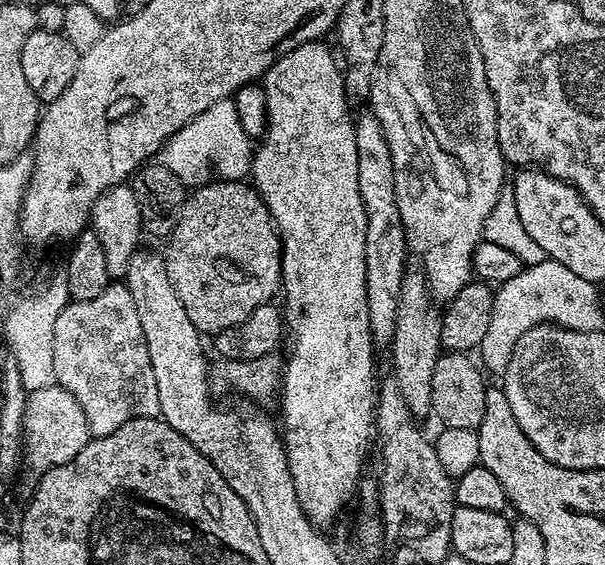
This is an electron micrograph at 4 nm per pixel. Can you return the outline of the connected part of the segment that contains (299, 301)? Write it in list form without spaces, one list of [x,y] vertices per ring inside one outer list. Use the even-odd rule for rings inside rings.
[[[324,42],[300,44],[294,50],[284,52],[269,66],[262,77],[266,94],[266,110],[268,126],[263,136],[259,137],[252,154],[252,171],[250,183],[268,207],[269,214],[276,224],[276,233],[280,235],[280,261],[282,262],[282,311],[288,348],[288,360],[282,364],[282,387],[278,393],[280,412],[284,415],[282,439],[286,458],[290,466],[290,478],[294,478],[294,490],[298,494],[298,502],[310,523],[317,526],[332,524],[340,516],[340,511],[348,504],[348,499],[355,497],[362,479],[360,471],[364,468],[364,455],[368,452],[368,439],[374,436],[374,413],[376,411],[376,394],[378,391],[377,377],[372,377],[376,364],[372,361],[374,341],[370,330],[370,310],[366,306],[366,210],[362,206],[362,190],[358,190],[358,145],[354,142],[356,126],[353,113],[348,113],[350,101],[344,93],[344,74],[341,65],[332,57],[330,49]]]

